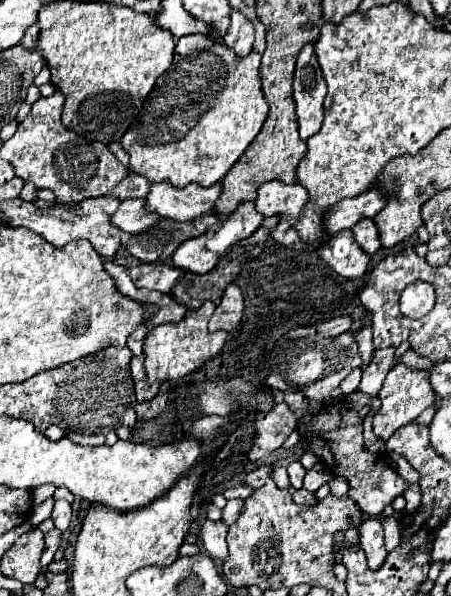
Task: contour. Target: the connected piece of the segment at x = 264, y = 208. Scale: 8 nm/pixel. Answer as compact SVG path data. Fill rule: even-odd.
M268 180L258 188L256 198L256 210L264 216L280 214L280 224L272 232L274 240L286 246L296 246L298 250L306 248L300 244L298 234L294 230L294 224L300 218L303 207L309 200L307 190L298 182L284 184L280 180Z

